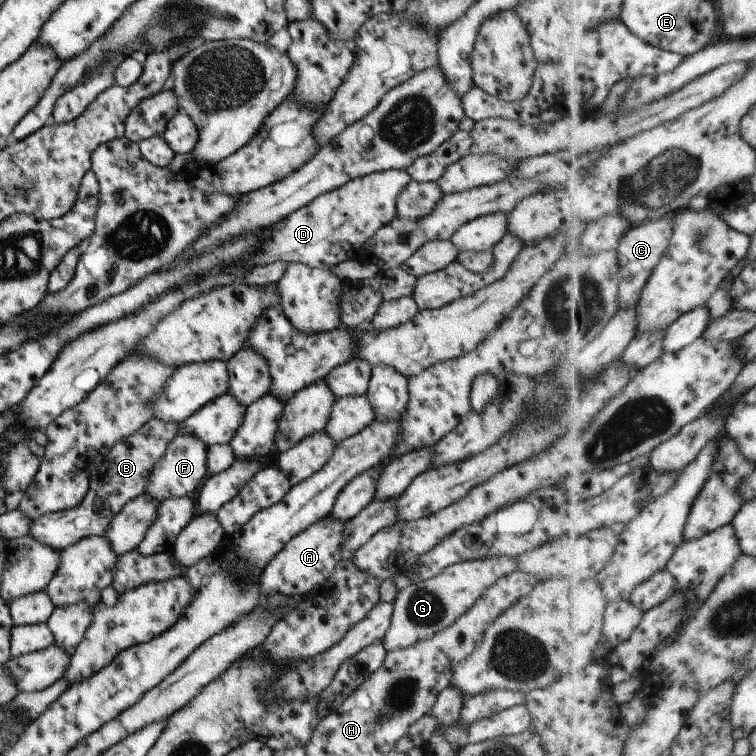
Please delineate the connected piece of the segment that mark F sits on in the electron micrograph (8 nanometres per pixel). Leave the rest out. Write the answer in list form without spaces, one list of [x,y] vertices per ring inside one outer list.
[[[179,434],[168,444],[162,460],[155,464],[154,472],[150,474],[144,493],[160,503],[170,497],[194,496],[209,475],[206,468],[207,458],[208,446],[202,440],[190,434]]]

